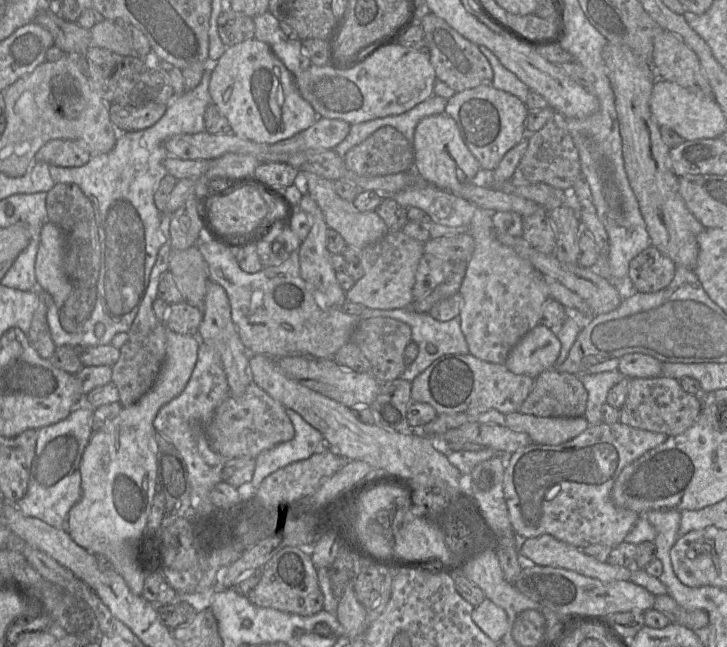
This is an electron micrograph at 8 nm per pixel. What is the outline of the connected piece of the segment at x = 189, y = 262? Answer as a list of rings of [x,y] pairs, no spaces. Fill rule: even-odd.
[[[196,245],[182,251],[172,250],[169,270],[184,301],[202,307],[209,281],[208,266]]]

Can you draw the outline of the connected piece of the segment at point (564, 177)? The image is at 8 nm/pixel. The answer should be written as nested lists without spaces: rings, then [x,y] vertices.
[[[554,112],[548,122],[537,132],[528,134],[528,147],[519,161],[511,181],[514,184],[545,183],[569,192],[581,174],[578,150],[567,127],[567,120]]]

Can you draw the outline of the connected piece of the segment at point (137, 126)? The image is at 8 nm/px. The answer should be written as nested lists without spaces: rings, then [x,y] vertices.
[[[111,104],[110,119],[118,132],[139,131],[153,126],[165,114],[168,105],[153,104],[143,107]]]

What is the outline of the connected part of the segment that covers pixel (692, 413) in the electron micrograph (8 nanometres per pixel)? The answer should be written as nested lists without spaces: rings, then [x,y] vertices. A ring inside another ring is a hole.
[[[663,376],[629,380],[627,398],[619,409],[619,423],[632,428],[678,436],[689,429],[702,411],[700,396],[685,392],[679,381]]]

